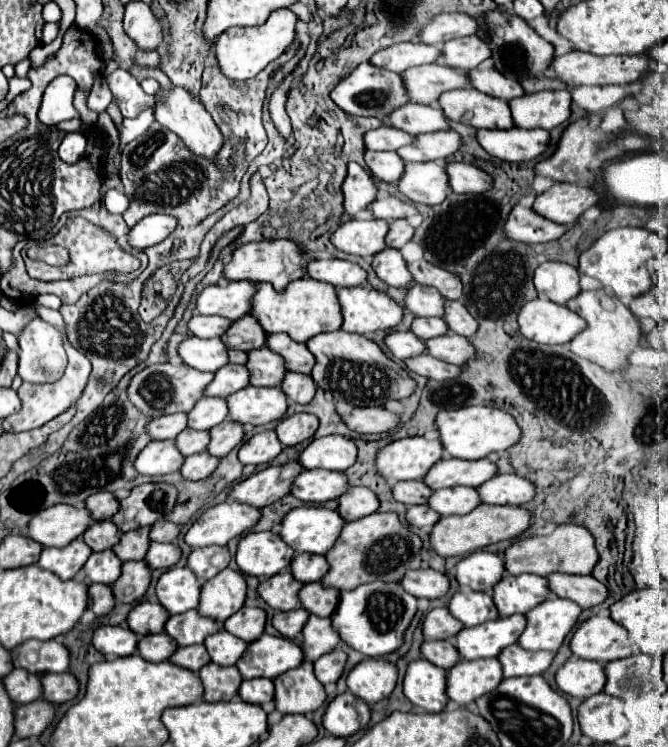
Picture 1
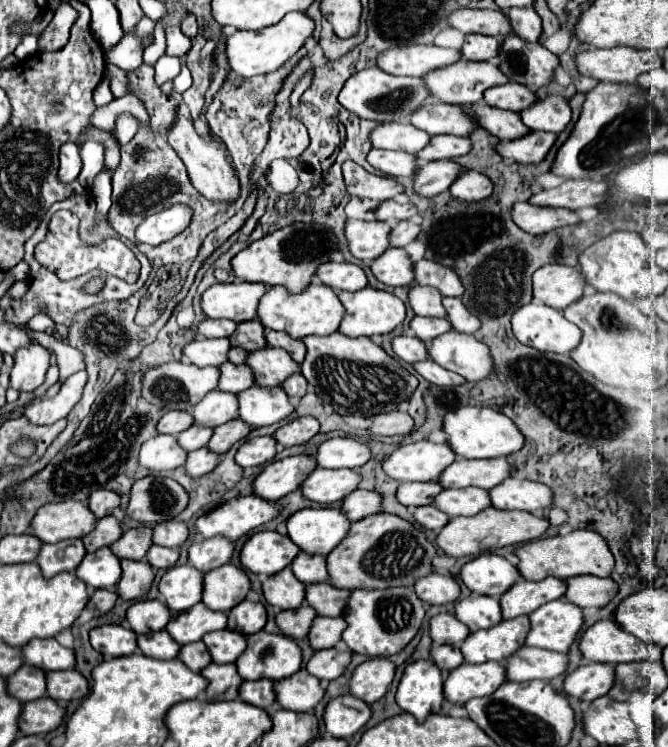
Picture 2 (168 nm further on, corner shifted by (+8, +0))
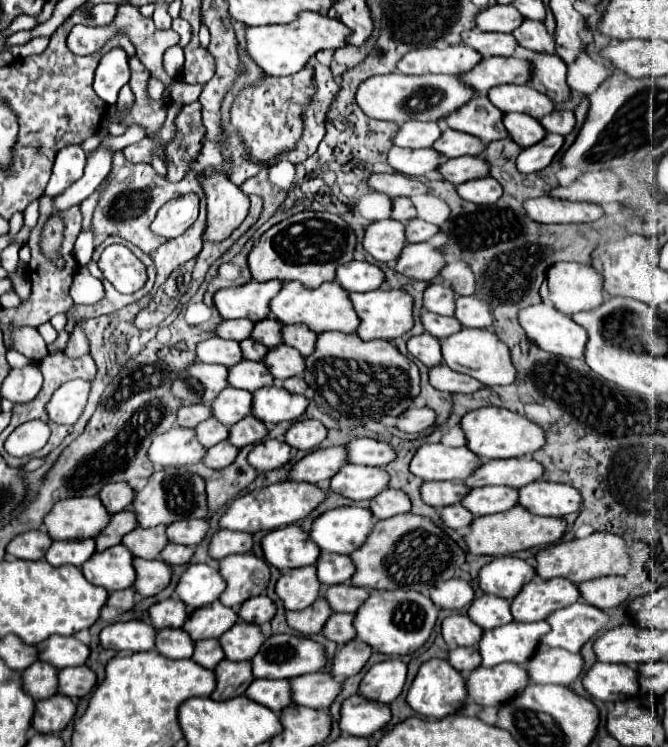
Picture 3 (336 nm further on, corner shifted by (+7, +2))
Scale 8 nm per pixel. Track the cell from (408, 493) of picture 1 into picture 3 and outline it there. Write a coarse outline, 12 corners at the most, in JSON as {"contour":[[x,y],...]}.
{"contour":[[423,482],[421,500],[433,508],[457,504],[461,482]]}

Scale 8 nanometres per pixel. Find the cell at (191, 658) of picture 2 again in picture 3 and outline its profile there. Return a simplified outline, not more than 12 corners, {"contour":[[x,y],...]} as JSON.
{"contour":[[217,640],[195,642],[191,660],[213,670],[223,658]]}

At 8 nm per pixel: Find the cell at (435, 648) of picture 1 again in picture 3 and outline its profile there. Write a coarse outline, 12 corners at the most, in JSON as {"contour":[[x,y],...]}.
{"contour":[[477,648],[449,650],[447,662],[463,676],[479,662]]}

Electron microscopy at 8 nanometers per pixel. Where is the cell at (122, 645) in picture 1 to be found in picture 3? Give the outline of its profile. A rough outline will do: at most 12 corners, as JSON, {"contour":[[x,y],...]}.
{"contour":[[139,622],[109,624],[101,646],[115,652],[155,648],[155,628]]}

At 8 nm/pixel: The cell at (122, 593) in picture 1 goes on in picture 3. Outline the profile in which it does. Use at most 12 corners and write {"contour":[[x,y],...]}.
{"contour":[[133,558],[139,596],[155,596],[171,580],[163,560]]}

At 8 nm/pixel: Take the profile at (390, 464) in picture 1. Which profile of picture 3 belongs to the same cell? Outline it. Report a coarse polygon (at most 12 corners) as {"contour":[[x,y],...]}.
{"contour":[[423,444],[409,462],[421,480],[467,478],[481,460]]}

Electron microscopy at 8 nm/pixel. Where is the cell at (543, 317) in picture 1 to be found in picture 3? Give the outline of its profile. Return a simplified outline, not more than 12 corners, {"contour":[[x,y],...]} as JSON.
{"contour":[[551,304],[519,310],[541,350],[583,356],[587,332]]}

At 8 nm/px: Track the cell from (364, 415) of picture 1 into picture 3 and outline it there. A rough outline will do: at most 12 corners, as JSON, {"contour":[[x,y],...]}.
{"contour":[[409,408],[397,418],[401,432],[423,432],[433,426],[435,412]]}

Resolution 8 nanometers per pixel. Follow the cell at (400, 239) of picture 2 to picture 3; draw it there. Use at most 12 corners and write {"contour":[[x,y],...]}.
{"contour":[[421,218],[405,224],[407,242],[425,242],[439,226]]}

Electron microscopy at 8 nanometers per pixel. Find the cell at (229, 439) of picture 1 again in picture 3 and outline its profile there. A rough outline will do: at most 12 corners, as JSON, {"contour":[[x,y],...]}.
{"contour":[[245,416],[229,428],[237,448],[257,444],[267,428],[255,416]]}

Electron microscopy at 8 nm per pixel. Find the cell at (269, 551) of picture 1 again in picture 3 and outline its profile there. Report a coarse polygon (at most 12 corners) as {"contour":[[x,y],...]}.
{"contour":[[295,524],[265,534],[277,570],[315,564],[319,548]]}

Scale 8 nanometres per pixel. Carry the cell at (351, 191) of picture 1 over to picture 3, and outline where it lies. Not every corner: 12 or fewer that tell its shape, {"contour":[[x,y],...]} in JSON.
{"contour":[[371,174],[367,184],[389,198],[427,192],[417,178]]}

